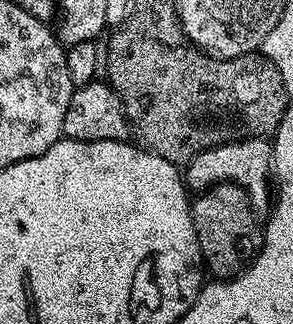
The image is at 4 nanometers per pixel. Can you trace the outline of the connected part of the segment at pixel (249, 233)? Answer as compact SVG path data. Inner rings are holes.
M232 181L208 185L192 200L191 214L205 269L212 278L236 277L254 261L263 245L263 229L260 218L241 186L233 184Z

